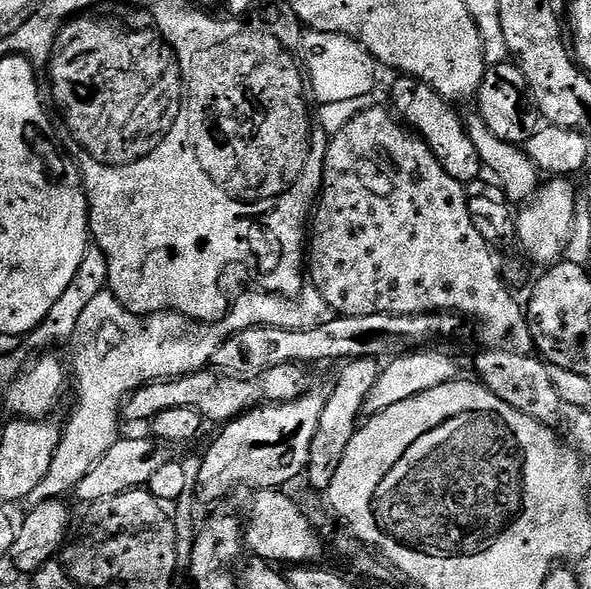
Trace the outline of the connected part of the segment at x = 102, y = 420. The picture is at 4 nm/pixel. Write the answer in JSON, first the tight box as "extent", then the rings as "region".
{"extent":[21,285,337,512],"region":[[[310,285],[304,286],[303,291],[294,297],[280,297],[272,295],[270,291],[254,289],[247,291],[236,303],[230,304],[226,315],[216,319],[213,323],[201,323],[197,319],[190,319],[184,315],[177,315],[174,311],[161,311],[158,315],[134,315],[129,313],[117,301],[117,297],[110,291],[97,293],[93,301],[89,301],[87,308],[77,320],[77,329],[73,329],[69,340],[71,347],[71,367],[75,370],[75,404],[71,407],[71,416],[61,427],[57,453],[53,453],[53,461],[41,477],[41,482],[35,486],[25,497],[21,504],[24,512],[37,509],[37,505],[45,505],[50,499],[63,499],[74,492],[75,487],[113,449],[113,445],[121,437],[119,423],[121,424],[121,412],[123,403],[146,383],[158,383],[160,379],[179,379],[183,375],[192,375],[194,371],[204,370],[211,363],[213,353],[221,349],[223,342],[230,335],[236,335],[250,327],[272,327],[273,329],[317,329],[317,325],[325,325],[325,321],[333,321],[337,316],[335,310],[317,293],[317,289]]]}

